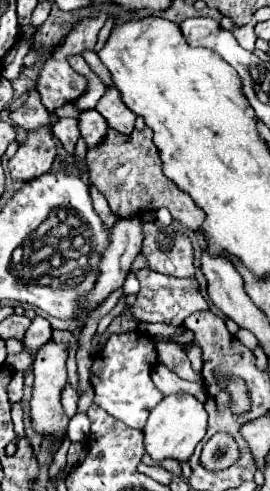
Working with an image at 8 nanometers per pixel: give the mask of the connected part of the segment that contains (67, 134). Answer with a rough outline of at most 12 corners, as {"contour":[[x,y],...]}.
{"contour":[[58,118],[54,136],[66,152],[74,154],[78,140],[76,118]]}

